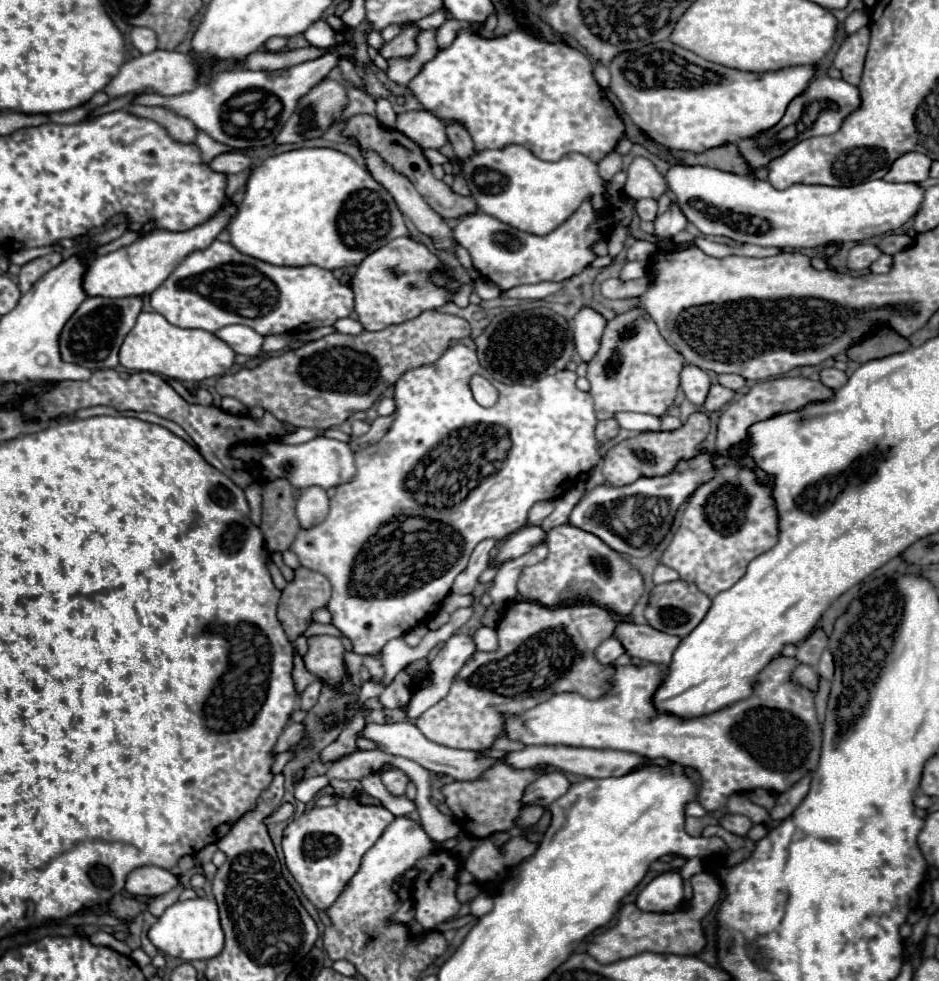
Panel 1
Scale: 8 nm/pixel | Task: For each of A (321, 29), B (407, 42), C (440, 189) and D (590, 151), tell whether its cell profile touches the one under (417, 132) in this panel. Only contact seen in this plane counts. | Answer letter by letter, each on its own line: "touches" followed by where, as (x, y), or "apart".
A: apart
B: apart
C: touches (409, 137)
D: touches (435, 116)

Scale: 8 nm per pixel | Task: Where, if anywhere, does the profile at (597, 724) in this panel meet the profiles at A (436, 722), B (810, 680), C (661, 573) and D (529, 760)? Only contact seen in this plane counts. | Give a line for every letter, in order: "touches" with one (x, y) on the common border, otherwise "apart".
A: touches (552, 695)
B: touches (797, 683)
C: apart
D: touches (600, 748)

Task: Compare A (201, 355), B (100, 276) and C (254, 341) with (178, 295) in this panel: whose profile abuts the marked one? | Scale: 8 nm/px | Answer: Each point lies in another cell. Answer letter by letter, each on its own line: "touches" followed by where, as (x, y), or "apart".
A: touches (179, 325)
B: touches (180, 264)
C: touches (244, 325)

